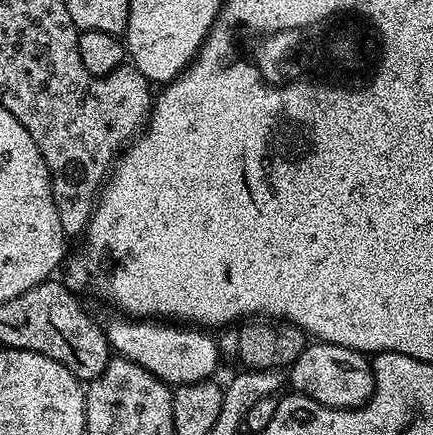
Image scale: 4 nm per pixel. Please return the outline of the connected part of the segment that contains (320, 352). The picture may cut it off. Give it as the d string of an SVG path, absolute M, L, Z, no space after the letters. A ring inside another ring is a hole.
M315 341L303 348L289 367L289 385L294 392L304 393L331 409L360 409L375 394L375 376L370 360L349 347L328 341Z

